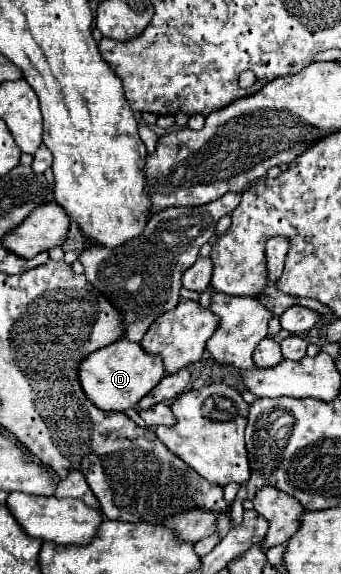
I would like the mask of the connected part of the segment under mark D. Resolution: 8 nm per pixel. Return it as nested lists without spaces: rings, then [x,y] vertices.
[[[117,340],[111,346],[99,348],[79,368],[79,378],[87,398],[105,412],[125,412],[127,408],[135,408],[137,402],[151,392],[163,378],[163,358],[147,354],[141,344],[129,340]]]

